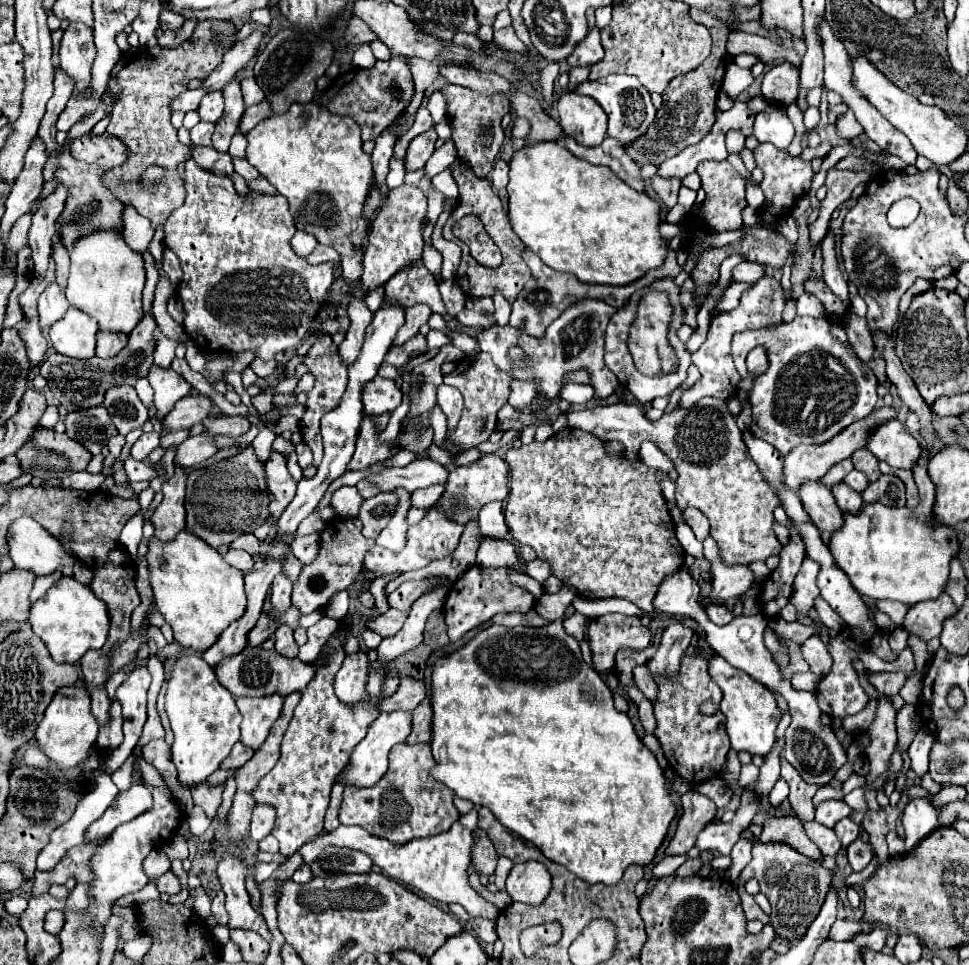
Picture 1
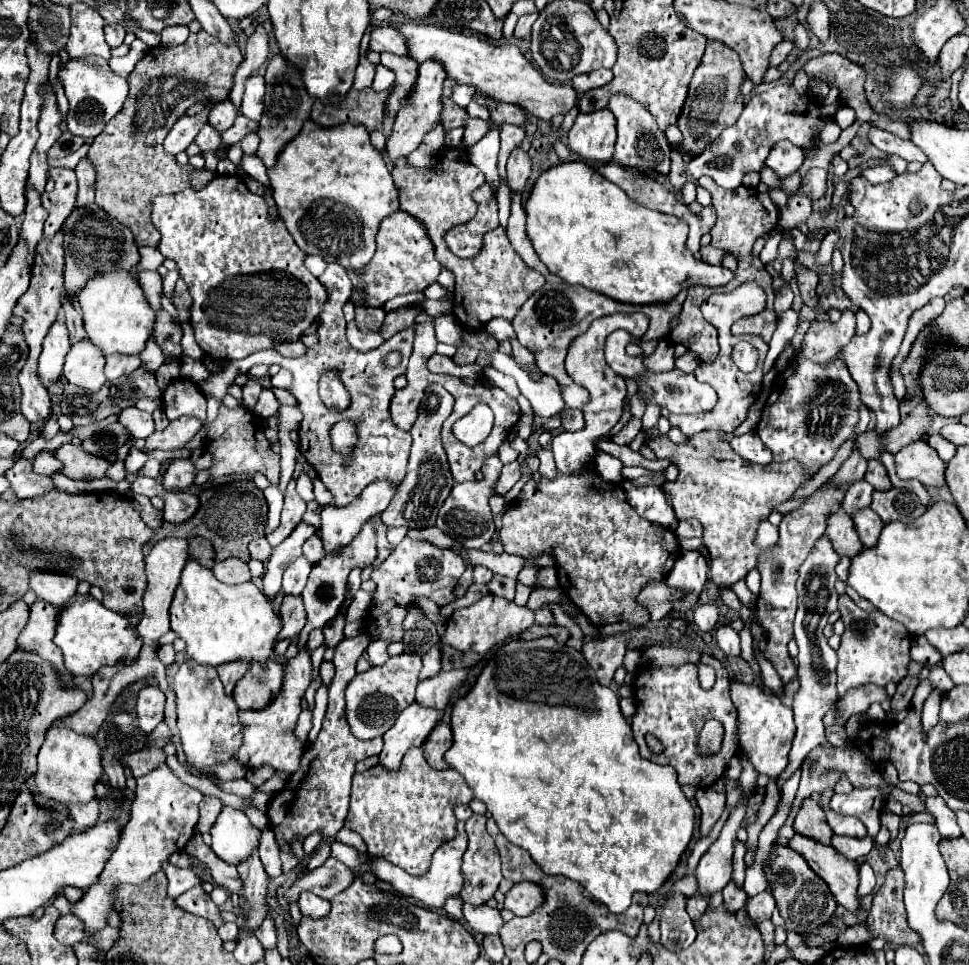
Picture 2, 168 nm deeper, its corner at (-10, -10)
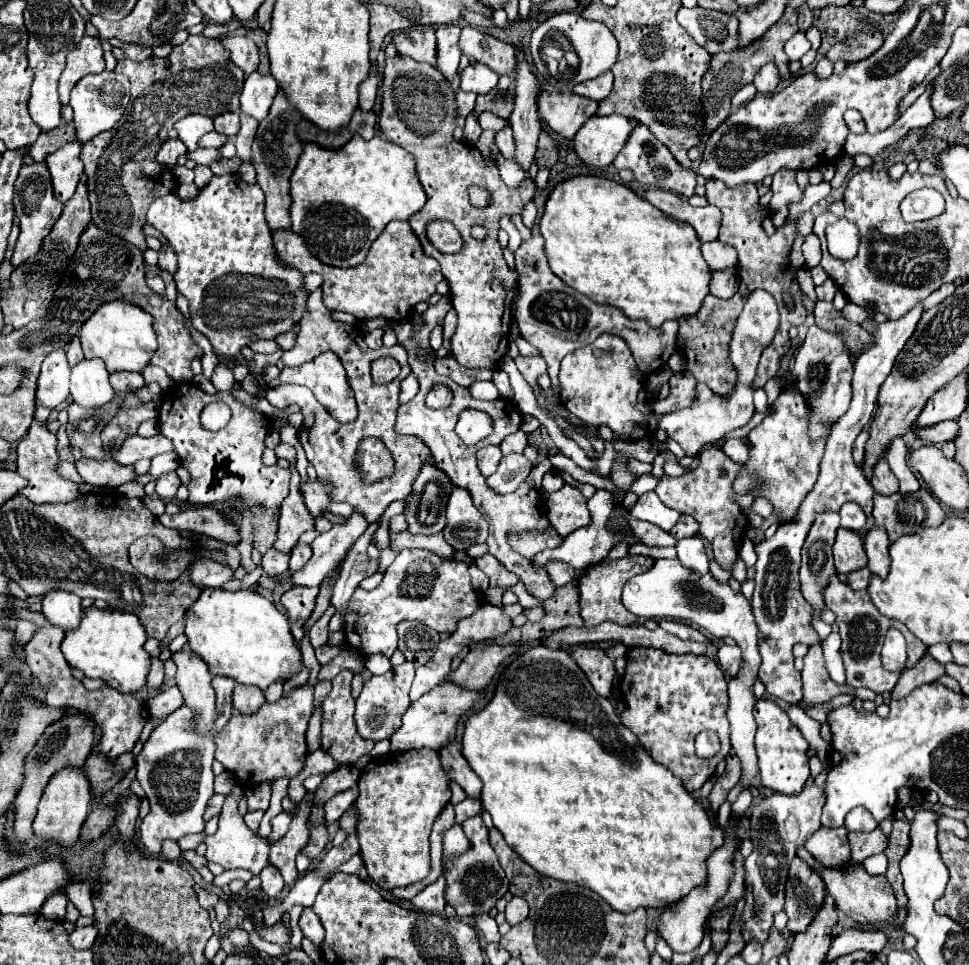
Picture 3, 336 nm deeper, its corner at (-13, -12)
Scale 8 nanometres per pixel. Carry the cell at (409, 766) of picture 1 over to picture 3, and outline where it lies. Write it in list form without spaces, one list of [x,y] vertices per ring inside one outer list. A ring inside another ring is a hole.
[[[406,750],[380,758],[384,760],[370,760],[358,780],[360,796],[354,802],[358,810],[356,836],[368,876],[378,886],[392,890],[394,886],[420,882],[430,874],[428,840],[432,824],[450,802],[452,790],[436,750]]]

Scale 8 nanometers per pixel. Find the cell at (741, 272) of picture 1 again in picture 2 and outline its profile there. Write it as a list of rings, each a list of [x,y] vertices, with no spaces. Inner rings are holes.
[[[567,162],[567,164],[559,164],[553,166],[551,170],[543,172],[525,204],[525,212],[527,212],[527,234],[529,240],[537,252],[537,256],[541,258],[541,262],[549,268],[551,274],[561,276],[565,282],[569,284],[581,284],[593,292],[605,294],[617,302],[625,302],[625,304],[665,304],[669,300],[673,300],[683,288],[691,288],[691,286],[723,286],[729,280],[733,280],[733,272],[723,268],[723,266],[711,266],[711,264],[701,264],[699,260],[693,258],[693,254],[687,250],[685,242],[687,242],[687,232],[689,226],[683,220],[677,220],[675,216],[663,214],[663,212],[655,212],[655,210],[647,210],[645,206],[639,206],[637,202],[631,202],[631,198],[627,198],[627,194],[617,188],[613,182],[609,182],[607,178],[603,178],[597,170],[593,170],[591,166],[583,164],[583,162]]]

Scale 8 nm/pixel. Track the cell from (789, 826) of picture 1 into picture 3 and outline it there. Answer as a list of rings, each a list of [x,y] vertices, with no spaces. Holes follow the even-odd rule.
[[[848,862],[842,868],[820,868],[820,876],[826,884],[828,894],[834,898],[836,908],[840,908],[846,916],[860,924],[872,924],[872,922],[886,922],[892,920],[896,914],[896,896],[890,888],[890,882],[886,876],[872,876],[866,872],[862,864]]]

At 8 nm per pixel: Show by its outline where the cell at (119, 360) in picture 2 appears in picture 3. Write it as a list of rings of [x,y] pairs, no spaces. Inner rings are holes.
[[[112,372],[110,384],[116,392],[132,392],[144,386],[144,378],[140,372]]]

